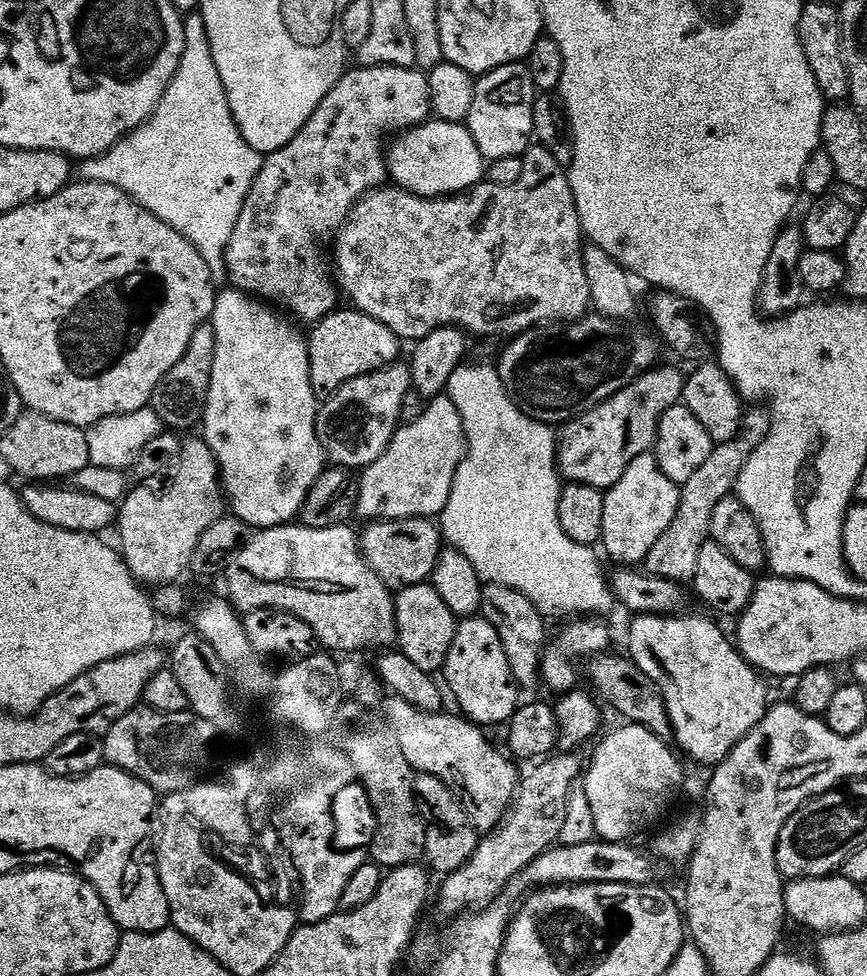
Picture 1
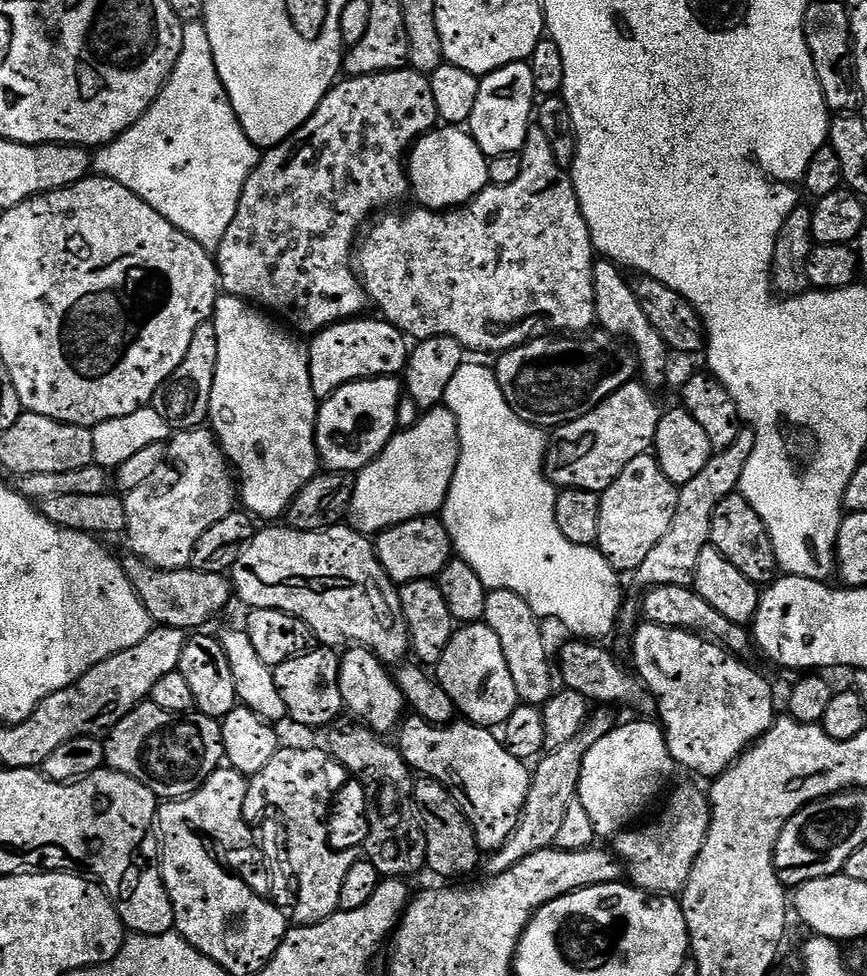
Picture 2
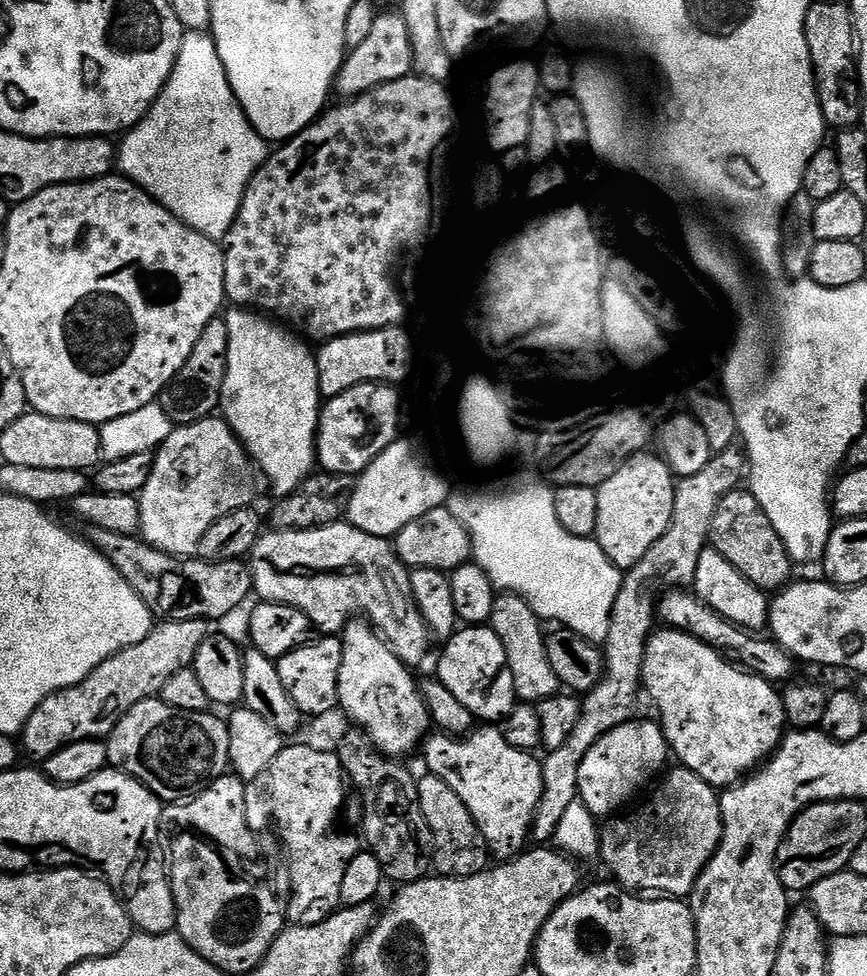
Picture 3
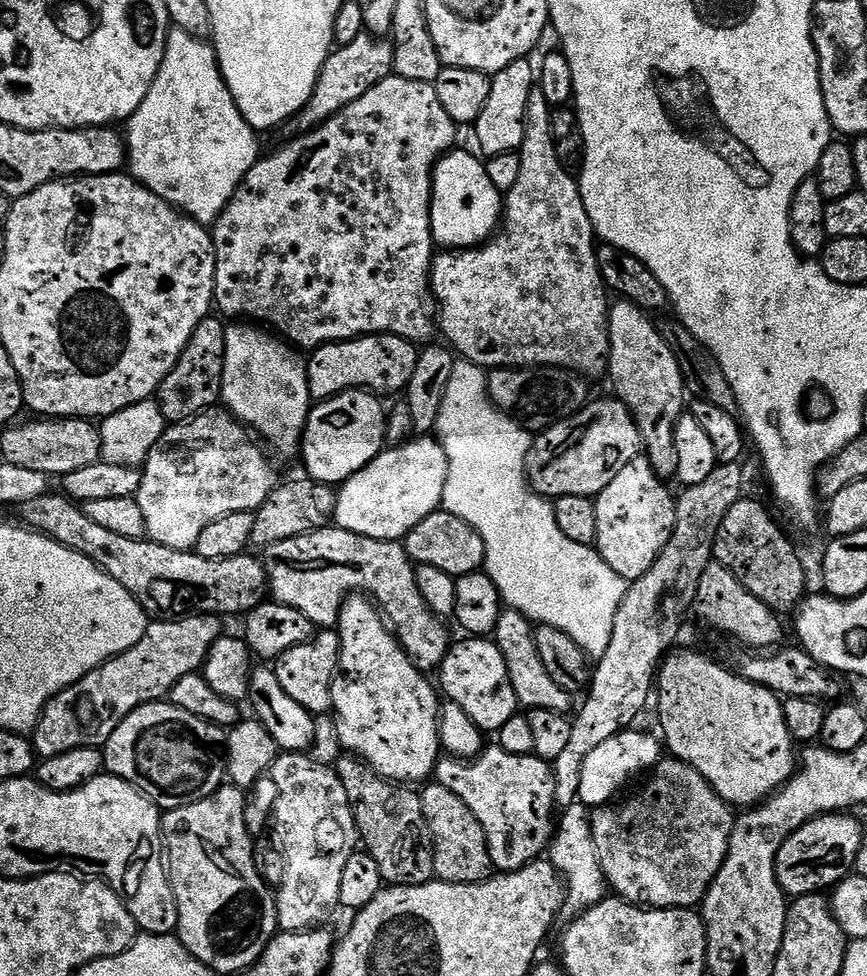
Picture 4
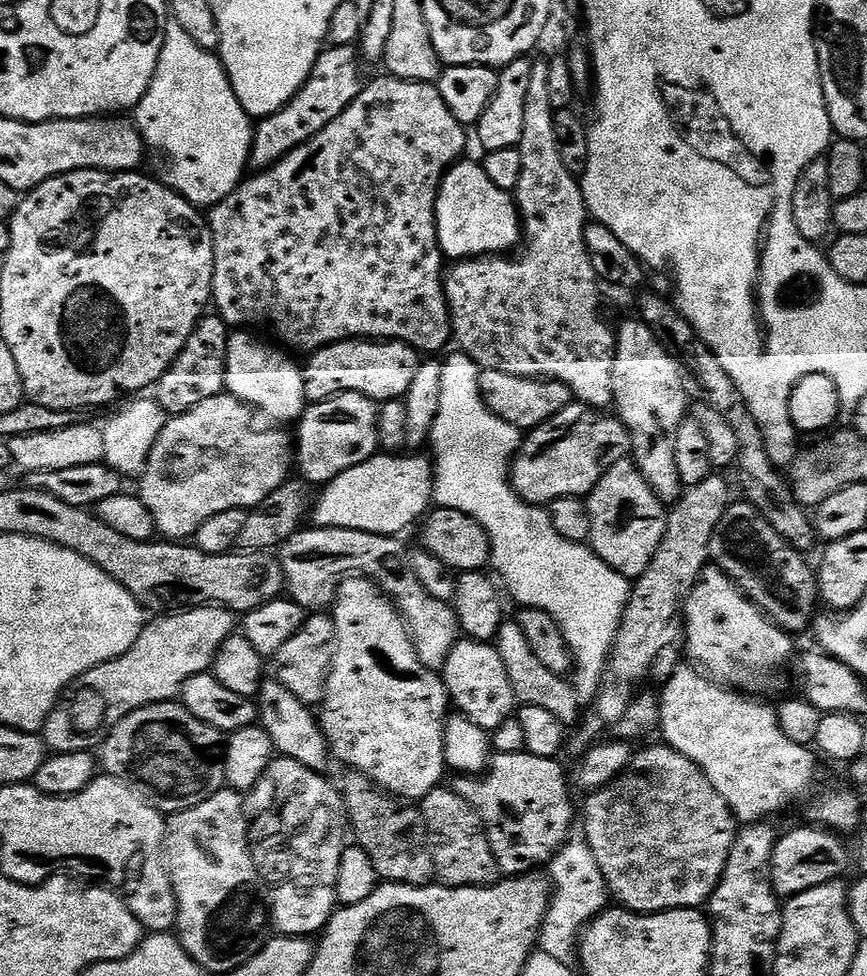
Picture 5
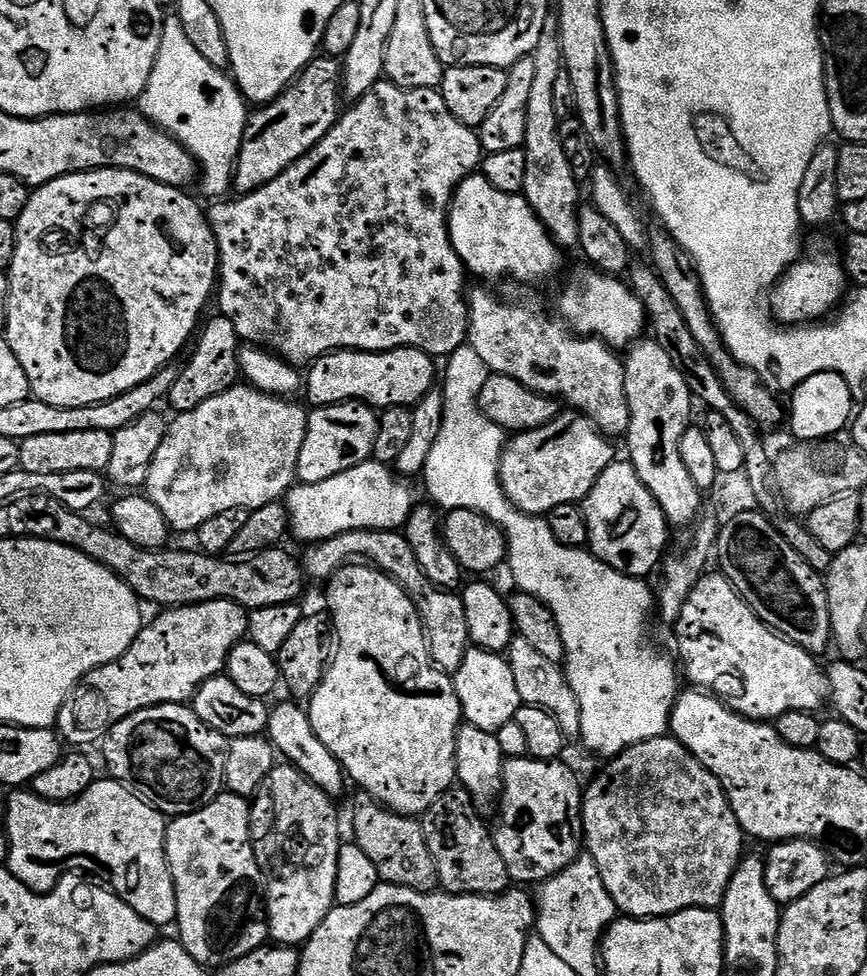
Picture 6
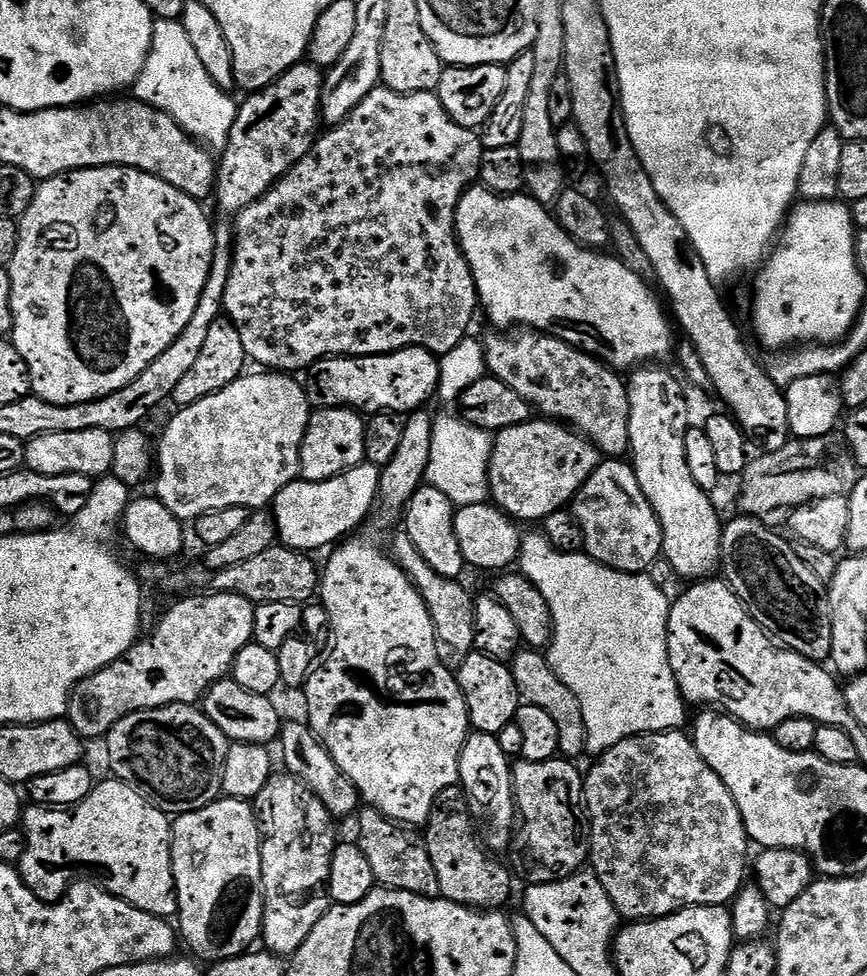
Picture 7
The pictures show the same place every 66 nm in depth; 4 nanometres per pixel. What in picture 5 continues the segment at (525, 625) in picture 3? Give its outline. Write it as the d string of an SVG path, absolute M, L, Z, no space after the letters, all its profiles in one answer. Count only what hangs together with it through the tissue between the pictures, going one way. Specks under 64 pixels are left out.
M514 622L504 623L496 635L494 647L502 658L502 666L506 666L506 675L510 677L517 701L521 705L542 706L542 710L550 710L550 714L554 714L554 718L558 718L558 722L562 722L565 726L581 723L580 693L565 677L554 674L554 670L546 670L546 665L537 658L534 650L530 650L530 642L526 642L526 634L522 634L522 626Z

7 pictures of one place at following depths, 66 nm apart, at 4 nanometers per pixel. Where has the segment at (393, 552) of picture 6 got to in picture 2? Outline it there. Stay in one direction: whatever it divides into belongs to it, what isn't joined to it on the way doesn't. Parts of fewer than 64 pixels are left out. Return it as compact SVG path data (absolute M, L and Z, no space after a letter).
M276 526L261 527L257 531L256 537L246 546L246 550L242 550L238 562L234 562L234 566L230 569L230 583L234 589L234 596L237 601L240 599L242 603L248 604L247 607L249 609L269 608L270 610L282 610L286 614L297 616L302 622L306 622L306 626L312 631L313 637L323 647L333 650L344 650L349 646L368 648L378 659L384 661L389 666L399 666L409 659L412 634L408 631L408 619L404 617L404 607L400 601L400 588L388 577L384 563L376 555L375 543L365 533L355 532L350 526L327 528L321 532L300 532L296 528L287 526L281 526L281 528L272 527Z

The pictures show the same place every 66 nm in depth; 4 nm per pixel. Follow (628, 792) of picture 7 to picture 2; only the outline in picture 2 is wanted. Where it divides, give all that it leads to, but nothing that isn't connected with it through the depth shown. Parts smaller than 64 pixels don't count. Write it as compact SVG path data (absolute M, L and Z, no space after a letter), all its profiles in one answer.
M680 788L669 798L668 805L653 824L641 823L615 836L614 855L624 865L627 879L635 887L653 894L683 893L690 870L694 870L694 862L698 854L702 854L711 821L712 805L707 795L696 788Z

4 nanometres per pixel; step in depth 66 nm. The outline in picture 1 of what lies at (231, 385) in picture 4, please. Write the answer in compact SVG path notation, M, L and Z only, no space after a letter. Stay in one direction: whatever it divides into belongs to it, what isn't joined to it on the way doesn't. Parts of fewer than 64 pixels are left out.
M227 291L217 295L210 321L218 346L202 421L202 439L220 468L220 482L224 485L231 515L246 522L252 530L279 528L299 517L306 494L310 494L314 482L318 482L326 467L324 448L316 433L318 398L310 382L308 341L295 323L289 322L267 303L247 292Z

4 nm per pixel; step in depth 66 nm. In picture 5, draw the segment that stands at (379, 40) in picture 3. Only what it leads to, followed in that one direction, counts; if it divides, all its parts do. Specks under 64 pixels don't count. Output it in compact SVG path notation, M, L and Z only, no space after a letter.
M353 45L325 47L298 94L294 94L294 98L290 98L282 110L263 117L255 125L251 167L256 170L273 168L286 154L326 130L326 126L330 126L330 122L334 122L334 118L338 118L338 114L342 114L342 110L346 110L346 106L350 106L350 102L354 102L354 98L358 98L364 89L366 76L360 73L360 64L361 57Z

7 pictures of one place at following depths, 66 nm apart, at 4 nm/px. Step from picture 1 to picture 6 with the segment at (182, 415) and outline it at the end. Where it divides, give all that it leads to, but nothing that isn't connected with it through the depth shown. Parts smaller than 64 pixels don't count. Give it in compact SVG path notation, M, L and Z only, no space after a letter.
M219 314L210 316L203 321L202 327L195 337L196 349L193 350L188 365L184 369L182 367L179 369L174 386L166 397L167 403L172 403L173 413L189 412L202 406L202 402L206 402L233 387L241 375L240 349L242 341L238 330L234 330L234 322L230 322L230 318Z

